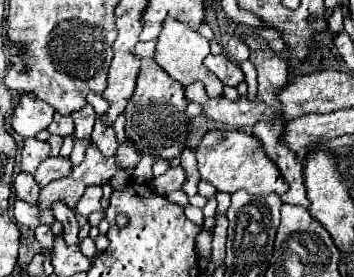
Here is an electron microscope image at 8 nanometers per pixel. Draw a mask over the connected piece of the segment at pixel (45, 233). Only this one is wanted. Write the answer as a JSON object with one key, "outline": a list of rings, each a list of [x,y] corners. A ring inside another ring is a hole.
{"outline":[[[37,226],[37,228],[35,228],[35,238],[37,238],[37,242],[43,246],[43,250],[51,250],[51,248],[53,248],[55,236],[51,234],[51,228],[49,228],[49,226]]]}

